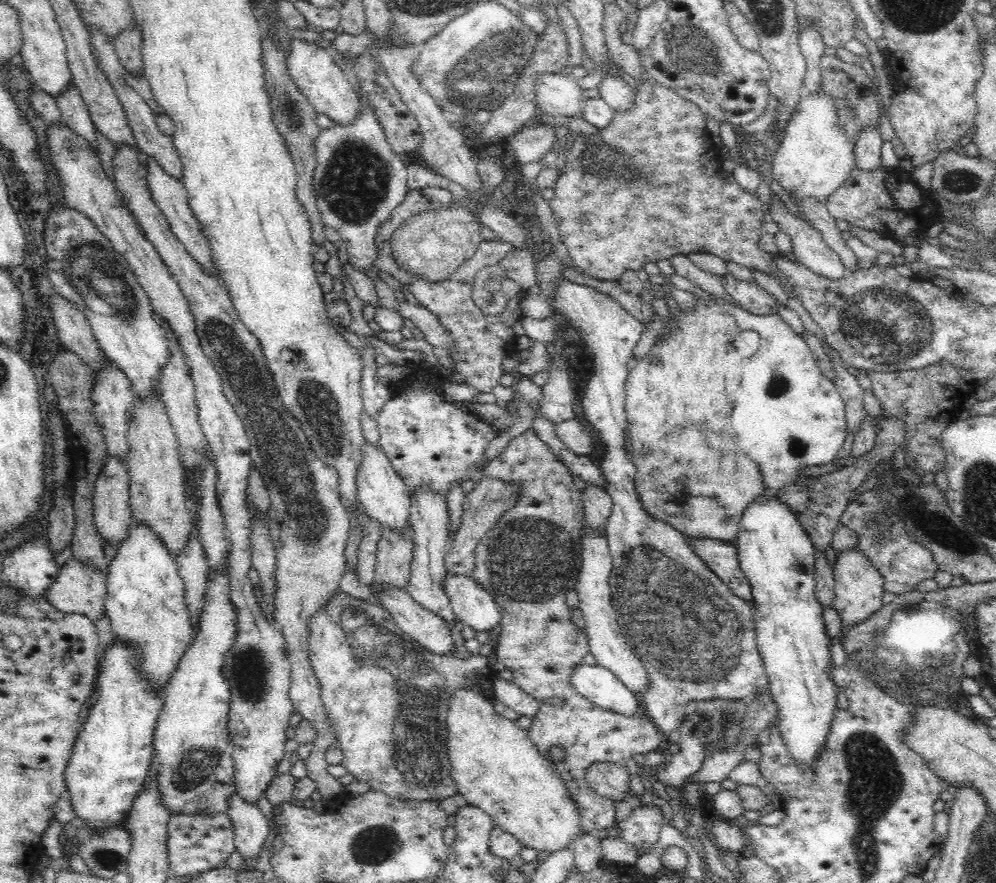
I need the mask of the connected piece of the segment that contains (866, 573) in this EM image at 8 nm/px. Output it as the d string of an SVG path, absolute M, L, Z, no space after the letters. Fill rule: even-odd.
M846 552L838 556L833 566L834 600L833 608L840 617L842 624L857 625L865 623L870 616L882 608L882 594L884 579L878 573L876 566L872 565L867 556L860 552Z

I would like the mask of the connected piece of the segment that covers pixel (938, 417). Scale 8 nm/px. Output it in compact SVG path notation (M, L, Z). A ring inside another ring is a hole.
M942 362L891 373L872 370L865 370L865 373L872 382L871 391L880 405L883 420L898 420L903 423L904 438L900 447L904 452L905 464L920 476L944 471L945 452L941 445L941 434L958 420L964 402L974 396L980 384L973 378L971 370Z

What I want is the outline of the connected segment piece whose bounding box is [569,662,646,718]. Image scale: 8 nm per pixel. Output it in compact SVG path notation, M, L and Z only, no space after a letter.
M583 662L571 672L569 679L584 698L605 711L614 711L624 717L646 716L637 696L604 667Z

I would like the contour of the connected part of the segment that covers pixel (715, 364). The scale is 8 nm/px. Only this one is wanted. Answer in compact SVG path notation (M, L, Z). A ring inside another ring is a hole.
M684 290L684 294L688 294L688 302L676 302L676 306L667 306L668 314L660 314L662 332L656 336L652 350L630 366L625 382L630 456L637 468L634 486L646 513L668 523L687 539L708 537L737 546L744 509L767 492L759 466L738 448L738 437L732 429L734 395L748 359L740 357L732 346L740 332L736 318L708 308L696 290Z

